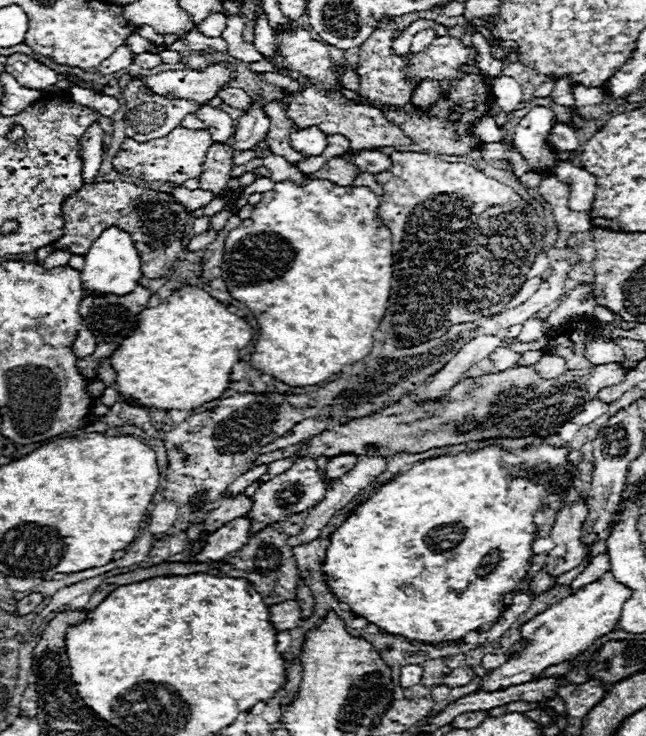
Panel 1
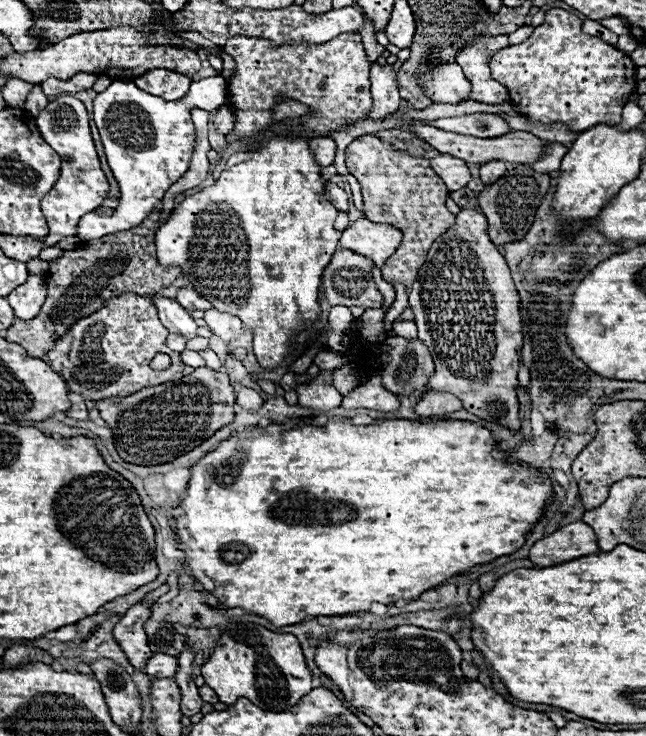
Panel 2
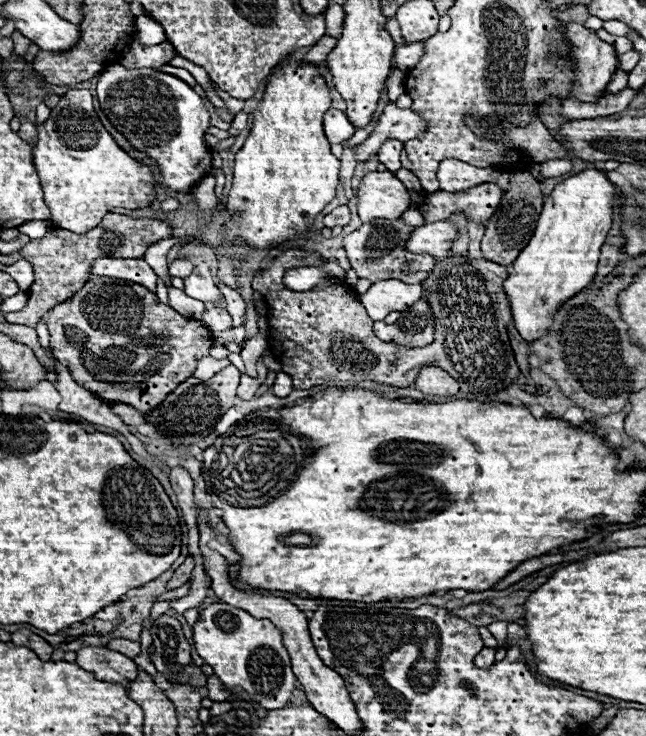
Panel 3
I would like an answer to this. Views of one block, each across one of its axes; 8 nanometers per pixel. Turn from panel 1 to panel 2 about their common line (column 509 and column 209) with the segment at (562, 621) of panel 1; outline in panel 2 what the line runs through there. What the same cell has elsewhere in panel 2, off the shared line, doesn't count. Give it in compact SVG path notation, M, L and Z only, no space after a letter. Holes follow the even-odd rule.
M230 622L226 626L226 630L218 638L218 646L214 648L210 660L202 664L202 676L206 678L206 684L218 694L220 702L232 706L234 700L248 698L252 704L268 712L286 712L294 704L298 704L298 700L306 696L306 692L312 690L312 674L306 668L304 654L296 636L276 634L252 622Z

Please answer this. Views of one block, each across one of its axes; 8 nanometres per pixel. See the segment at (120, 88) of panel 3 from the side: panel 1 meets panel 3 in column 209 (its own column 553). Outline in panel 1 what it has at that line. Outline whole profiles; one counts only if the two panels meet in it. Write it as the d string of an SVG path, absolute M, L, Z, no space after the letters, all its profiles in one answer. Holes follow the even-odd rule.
M534 106L516 126L514 150L522 154L528 166L538 174L550 176L558 166L554 146L548 142L550 130L556 126L554 112L548 106Z

